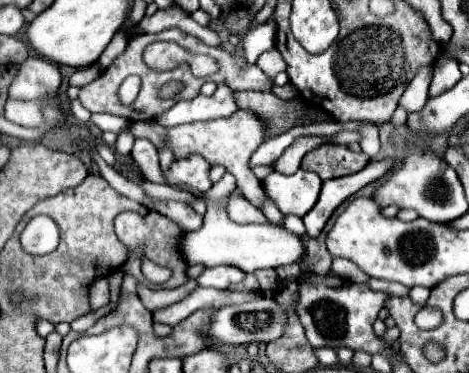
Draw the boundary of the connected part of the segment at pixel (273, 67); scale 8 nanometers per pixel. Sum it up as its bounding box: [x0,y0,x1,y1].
[261,49,285,81]

